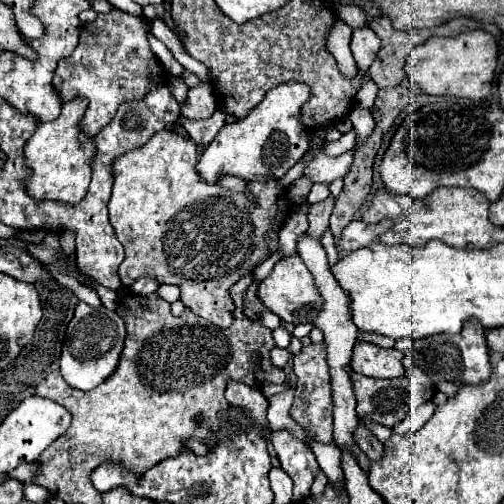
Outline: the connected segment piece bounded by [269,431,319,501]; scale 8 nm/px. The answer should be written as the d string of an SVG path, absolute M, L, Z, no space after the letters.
M271 431L269 439L283 471L293 481L293 501L303 501L309 495L315 475L319 473L319 465L311 447L295 439L291 431Z

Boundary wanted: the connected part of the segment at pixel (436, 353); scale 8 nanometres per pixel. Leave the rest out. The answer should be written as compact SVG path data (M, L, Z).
M465 323L459 335L431 335L429 339L417 339L411 343L409 355L421 371L433 379L435 387L447 397L453 397L461 385L481 385L489 379L489 349L485 347L483 327L477 323Z

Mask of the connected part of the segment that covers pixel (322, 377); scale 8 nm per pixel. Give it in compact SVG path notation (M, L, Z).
M309 345L303 347L299 355L293 357L293 373L297 375L295 385L295 401L289 409L297 425L305 431L307 441L331 443L333 441L333 401L331 401L331 385L329 385L329 365L325 355L325 345Z

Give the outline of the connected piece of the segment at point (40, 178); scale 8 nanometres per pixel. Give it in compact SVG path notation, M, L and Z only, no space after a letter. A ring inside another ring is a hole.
M73 99L63 103L61 115L55 121L41 123L33 137L27 141L23 155L25 167L31 169L29 177L25 179L27 195L35 201L57 201L77 205L89 187L91 181L91 159L93 159L93 139L79 131L79 121L87 109L87 99Z

